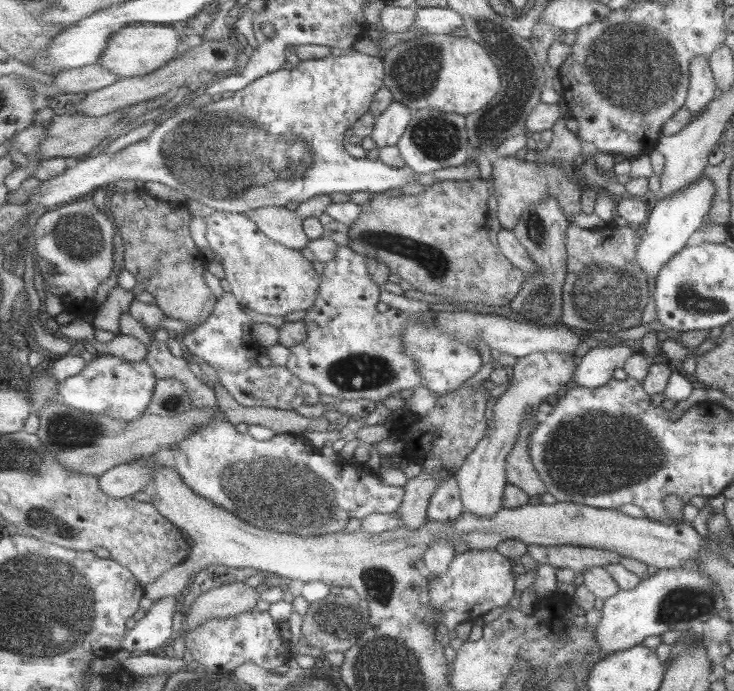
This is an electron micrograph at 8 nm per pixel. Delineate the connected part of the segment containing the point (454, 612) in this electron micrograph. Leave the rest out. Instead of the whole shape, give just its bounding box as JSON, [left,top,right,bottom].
[430,548,516,634]

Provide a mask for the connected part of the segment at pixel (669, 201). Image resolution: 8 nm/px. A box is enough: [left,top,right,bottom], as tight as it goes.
[636,174,715,281]

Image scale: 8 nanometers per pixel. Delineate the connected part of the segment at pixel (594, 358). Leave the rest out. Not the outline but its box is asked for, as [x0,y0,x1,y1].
[574,343,634,388]

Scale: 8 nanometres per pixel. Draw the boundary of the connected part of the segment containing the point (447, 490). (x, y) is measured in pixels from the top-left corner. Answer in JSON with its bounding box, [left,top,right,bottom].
[428,475,464,524]

